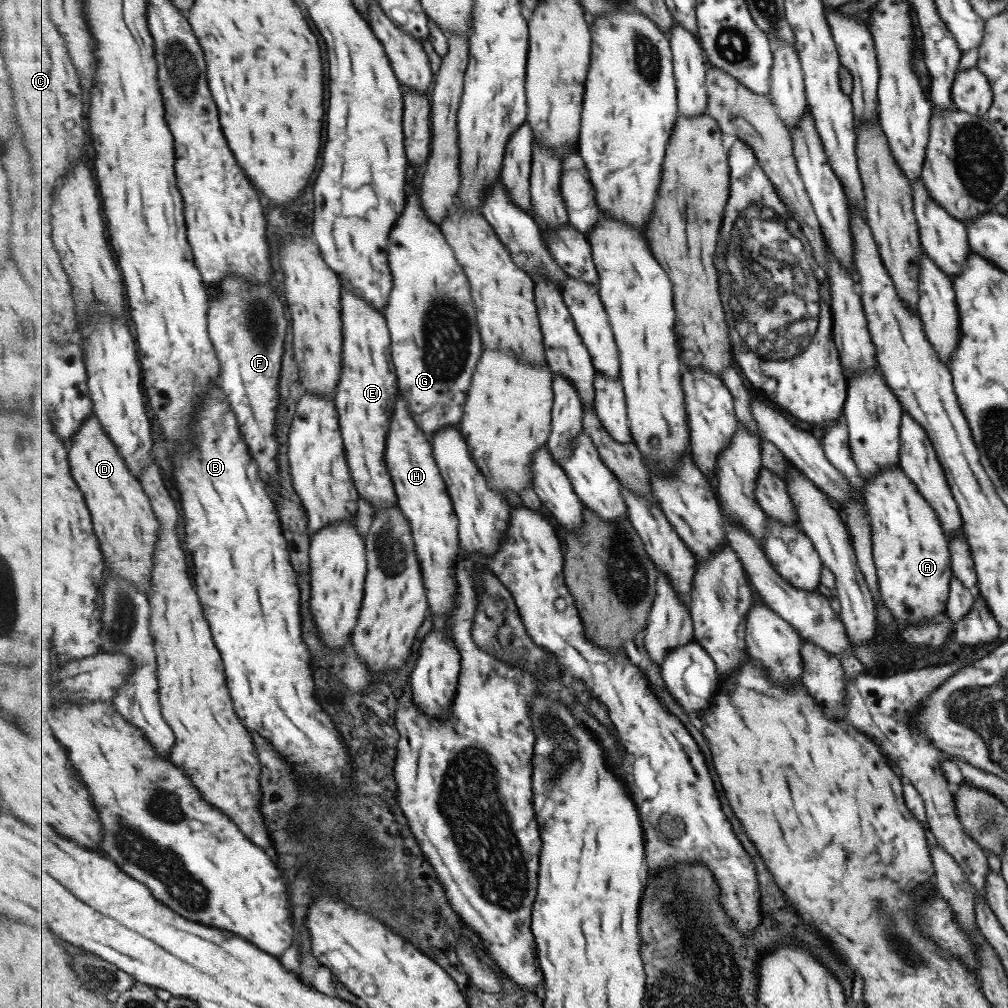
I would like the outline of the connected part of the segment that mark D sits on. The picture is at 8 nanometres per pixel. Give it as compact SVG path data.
M93 414L75 433L69 446L70 468L94 517L94 529L102 544L108 570L129 579L145 593L151 593L155 567L155 547L159 543L161 522L140 480L131 473L115 441Z

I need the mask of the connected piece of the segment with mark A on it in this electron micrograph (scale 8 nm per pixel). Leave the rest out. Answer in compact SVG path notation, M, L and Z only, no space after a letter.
M898 466L884 468L864 483L863 500L870 524L871 554L877 575L877 589L883 605L891 611L897 620L907 623L931 618L945 610L945 601L949 592L949 577L951 577L948 540L939 525L935 511L915 489L915 485Z

